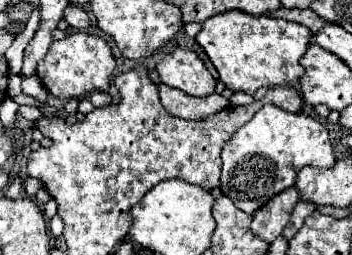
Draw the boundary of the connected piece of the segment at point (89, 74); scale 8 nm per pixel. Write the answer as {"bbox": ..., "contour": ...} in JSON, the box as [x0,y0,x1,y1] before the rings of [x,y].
{"bbox":[36,32,116,98],"contour":[[[74,32],[68,34],[62,40],[54,40],[46,52],[46,56],[38,62],[36,74],[42,80],[44,88],[56,96],[56,98],[80,98],[84,94],[90,94],[94,90],[106,92],[110,86],[112,70],[116,62],[110,52],[110,46],[106,40],[84,34],[84,32]]]}

